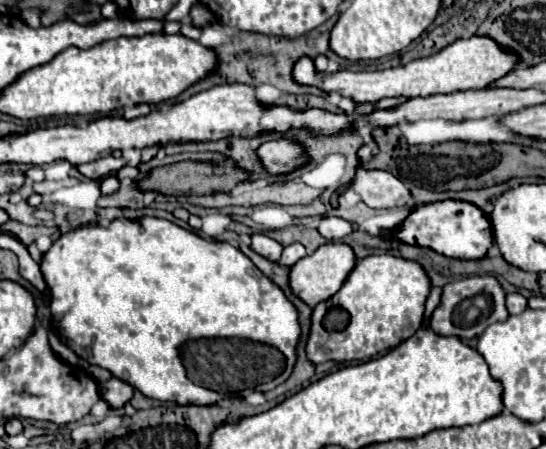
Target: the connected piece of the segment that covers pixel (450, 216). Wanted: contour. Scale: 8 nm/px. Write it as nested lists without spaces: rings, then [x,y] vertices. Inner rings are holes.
[[[446,199],[446,201],[426,203],[416,207],[394,231],[394,237],[400,243],[428,247],[428,249],[434,249],[436,253],[442,253],[454,259],[482,259],[488,247],[492,245],[492,225],[486,213],[476,205],[466,201]]]

